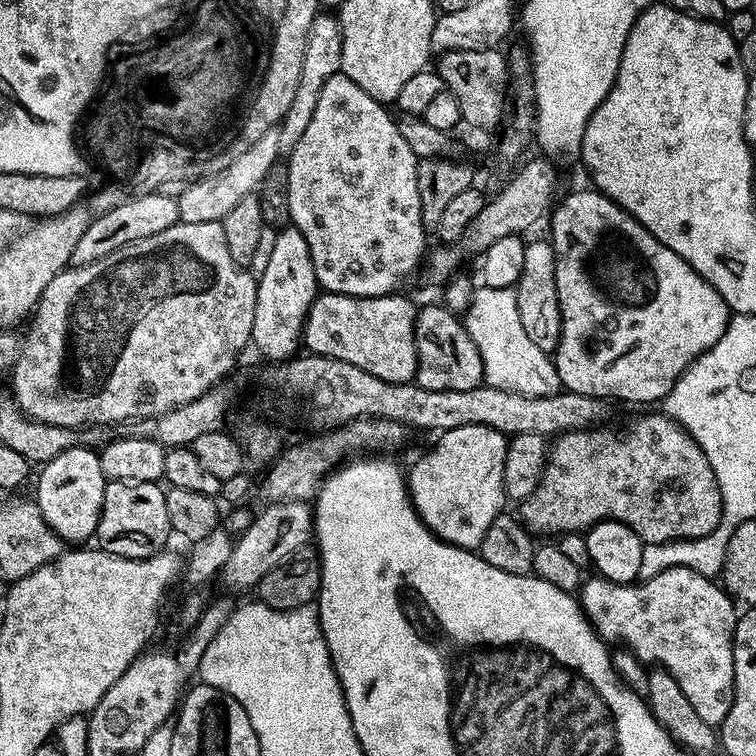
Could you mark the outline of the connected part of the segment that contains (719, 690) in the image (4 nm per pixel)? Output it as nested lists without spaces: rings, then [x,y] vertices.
[[[667,568],[659,572],[654,578],[631,584],[615,584],[613,580],[605,580],[599,574],[593,575],[593,577],[593,580],[586,581],[584,589],[578,592],[580,607],[585,618],[592,624],[592,629],[606,642],[624,640],[623,647],[627,651],[633,652],[639,658],[641,664],[645,666],[659,665],[659,667],[665,668],[674,678],[674,682],[678,682],[678,686],[682,686],[682,694],[686,694],[686,698],[690,698],[690,706],[694,706],[694,710],[698,710],[698,718],[702,718],[702,722],[707,724],[719,726],[726,718],[726,714],[730,714],[730,706],[734,702],[734,650],[732,649],[732,635],[736,629],[738,608],[732,597],[724,591],[723,587],[715,579],[698,574],[689,568]]]

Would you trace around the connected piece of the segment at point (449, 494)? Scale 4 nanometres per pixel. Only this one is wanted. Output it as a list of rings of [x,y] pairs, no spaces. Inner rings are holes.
[[[458,426],[440,440],[406,476],[412,507],[424,525],[439,540],[469,550],[479,549],[490,522],[501,515],[504,494],[504,467],[509,437],[490,426]]]

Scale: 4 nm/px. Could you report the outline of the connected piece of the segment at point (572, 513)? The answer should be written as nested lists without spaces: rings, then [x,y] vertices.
[[[648,410],[645,411],[648,412],[645,416],[634,417],[624,429],[597,426],[583,428],[577,432],[562,432],[555,437],[550,444],[548,463],[544,465],[544,473],[534,490],[534,494],[530,494],[530,498],[519,501],[520,512],[518,511],[518,516],[524,527],[533,534],[539,534],[539,532],[556,532],[555,534],[578,532],[584,534],[596,524],[602,523],[603,520],[616,520],[619,524],[632,528],[634,534],[638,534],[638,538],[643,540],[645,544],[670,544],[674,540],[697,540],[713,532],[724,513],[724,503],[718,486],[718,478],[710,466],[708,455],[701,450],[698,442],[694,442],[692,435],[678,421],[672,420],[663,411],[652,411],[656,410]]]

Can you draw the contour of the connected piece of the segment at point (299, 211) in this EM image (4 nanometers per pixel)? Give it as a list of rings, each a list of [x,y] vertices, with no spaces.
[[[342,74],[330,77],[322,86],[322,94],[318,94],[318,106],[314,106],[314,118],[310,118],[310,126],[306,126],[306,134],[298,138],[292,147],[288,160],[288,212],[292,215],[291,227],[297,228],[306,238],[306,246],[310,246],[310,258],[314,262],[316,283],[323,291],[337,292],[347,296],[391,296],[407,282],[408,276],[417,275],[426,256],[424,235],[426,229],[422,222],[422,202],[418,198],[418,157],[414,150],[402,138],[399,123],[388,113],[389,109],[379,100],[370,98],[362,86],[350,82]]]

